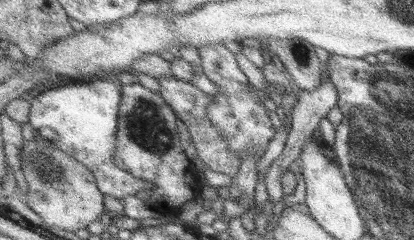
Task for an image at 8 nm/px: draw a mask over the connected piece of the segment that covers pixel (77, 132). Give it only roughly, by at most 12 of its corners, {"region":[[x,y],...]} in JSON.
{"region":[[114,79],[32,99],[35,131],[85,163],[121,201],[154,183],[114,161],[123,87]]}

